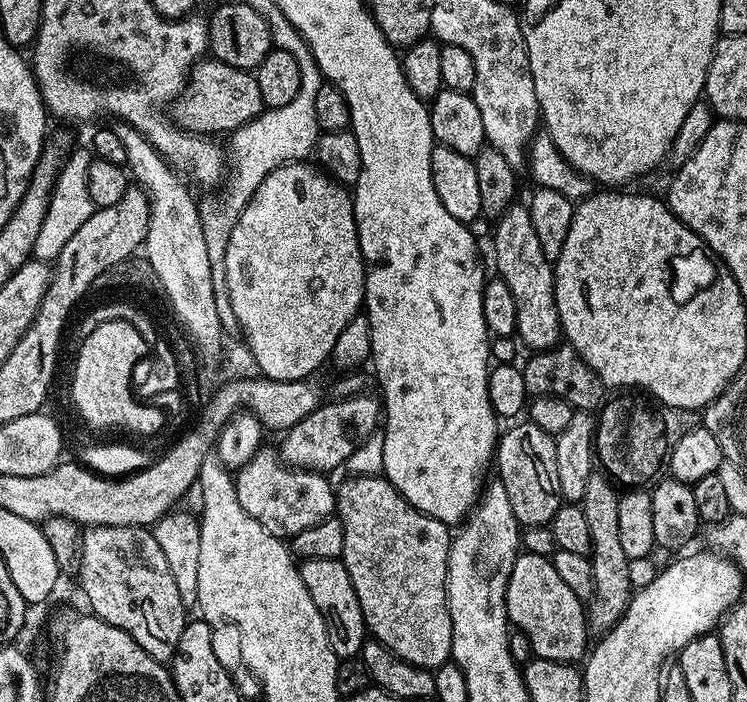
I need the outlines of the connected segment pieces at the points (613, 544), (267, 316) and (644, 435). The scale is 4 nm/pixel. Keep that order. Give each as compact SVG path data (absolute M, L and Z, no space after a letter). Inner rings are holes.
M593 470L586 482L586 494L578 502L586 514L586 527L590 532L590 559L592 561L592 594L586 604L588 627L593 633L609 632L622 618L631 602L634 589L630 584L628 559L618 539L618 502L621 493L617 485L603 471Z
M297 162L284 165L270 173L261 185L254 190L254 198L250 198L250 202L242 210L242 214L238 218L238 222L234 226L234 230L230 230L230 246L226 246L226 290L230 290L230 306L234 306L234 315L238 318L238 322L244 331L244 340L250 346L250 354L254 354L254 362L258 362L260 367L260 375L270 380L306 380L309 379L324 363L329 363L334 346L338 342L338 334L342 334L342 330L346 330L346 326L350 322L350 318L354 318L362 308L364 303L364 259L362 258L362 250L360 249L360 239L358 238L358 230L356 229L356 215L352 209L353 197L350 195L349 189L345 185L334 182L327 172L321 171L319 167L307 168L307 163Z
M616 394L599 409L596 421L596 439L594 456L599 467L617 485L640 486L659 468L665 467L673 446L682 438L682 434L690 434L690 430L701 427L702 416L691 408L671 408L653 400L644 394Z

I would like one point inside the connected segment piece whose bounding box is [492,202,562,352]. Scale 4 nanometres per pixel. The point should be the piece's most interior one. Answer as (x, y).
(530, 275)

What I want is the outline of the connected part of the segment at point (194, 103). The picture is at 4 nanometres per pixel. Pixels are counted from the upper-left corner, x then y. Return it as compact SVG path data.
M215 58L199 60L193 66L188 73L188 83L170 105L173 122L185 132L197 134L231 134L264 110L255 75L242 68L226 66L226 62Z

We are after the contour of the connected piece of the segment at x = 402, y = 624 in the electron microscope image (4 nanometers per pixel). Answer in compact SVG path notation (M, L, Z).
M383 475L377 476L352 476L344 480L336 488L336 511L335 515L344 527L344 554L343 561L346 570L350 574L350 582L354 582L354 590L358 594L358 602L362 606L364 615L364 627L375 639L384 643L391 652L406 663L421 670L435 670L449 663L452 654L452 627L450 626L450 610L446 606L446 566L448 555L452 545L453 533L449 525L440 520L430 518L425 512L420 512Z

